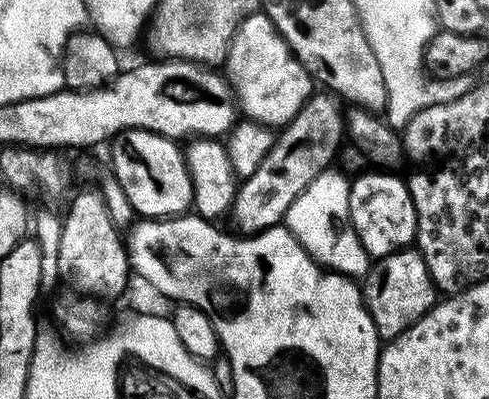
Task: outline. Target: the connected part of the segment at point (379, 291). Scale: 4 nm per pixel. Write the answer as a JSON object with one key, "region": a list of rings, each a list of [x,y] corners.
{"region":[[[403,249],[381,256],[365,276],[364,298],[379,336],[393,337],[408,330],[415,319],[421,319],[436,302],[436,288],[422,252]]]}

